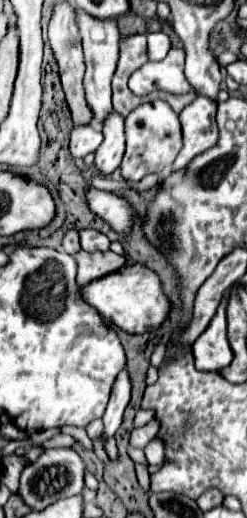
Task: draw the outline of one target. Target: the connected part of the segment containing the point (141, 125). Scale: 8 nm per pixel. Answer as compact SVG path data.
M165 101L143 103L133 109L125 119L127 151L121 163L121 175L131 181L139 181L149 173L161 173L163 167L171 167L181 149L181 123L177 113Z

